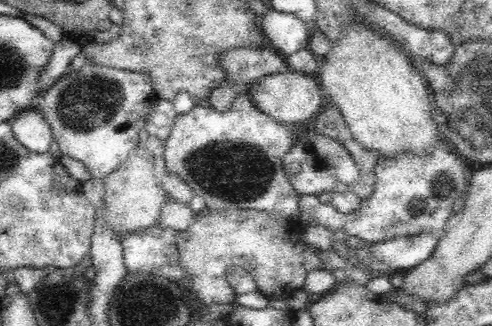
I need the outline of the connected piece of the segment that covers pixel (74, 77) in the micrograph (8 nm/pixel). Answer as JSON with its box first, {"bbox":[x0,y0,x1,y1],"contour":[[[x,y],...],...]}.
{"bbox":[32,60,158,180],"contour":[[[87,60],[80,68],[69,70],[50,88],[40,92],[33,101],[32,108],[38,110],[50,126],[60,153],[82,162],[91,176],[100,180],[117,170],[140,144],[139,133],[145,128],[150,106],[156,100],[158,97],[148,74],[102,66]]]}

